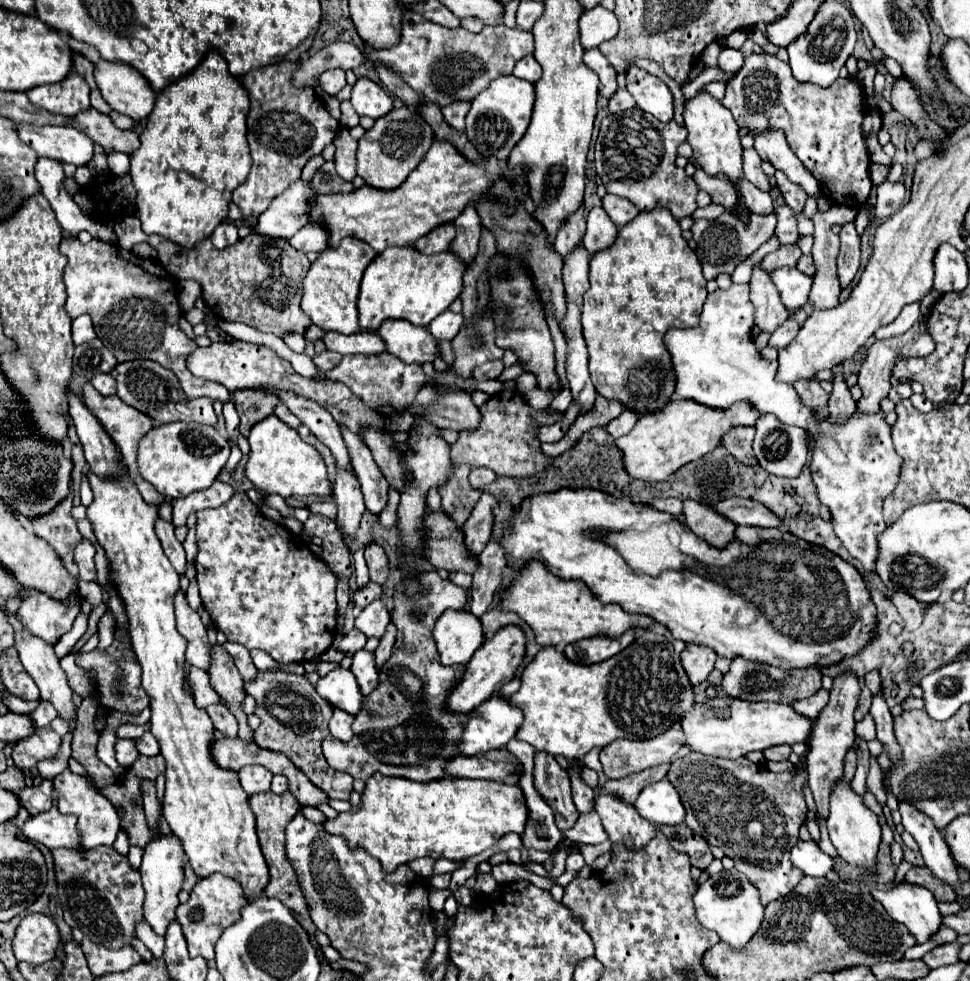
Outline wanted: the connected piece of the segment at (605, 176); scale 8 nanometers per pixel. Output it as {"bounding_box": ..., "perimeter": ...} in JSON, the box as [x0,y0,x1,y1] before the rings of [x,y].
{"bounding_box":[594,108,696,220],"perimeter":[[[640,108],[624,110],[622,114],[608,114],[602,120],[600,134],[596,140],[596,160],[594,168],[606,186],[608,194],[622,196],[630,200],[640,212],[652,212],[654,208],[666,208],[680,220],[690,216],[696,206],[696,182],[680,170],[674,162],[678,156],[678,146],[686,140],[686,128],[678,126],[674,120],[660,124],[654,116],[648,116]]]}

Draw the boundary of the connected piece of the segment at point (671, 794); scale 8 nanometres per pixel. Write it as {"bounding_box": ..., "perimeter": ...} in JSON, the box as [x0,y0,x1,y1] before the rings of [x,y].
{"bounding_box":[634,780,684,826],"perimeter":[[[668,780],[644,786],[634,806],[640,812],[640,816],[644,816],[656,826],[674,826],[684,822],[684,806],[680,804],[680,796],[672,788],[672,784],[668,784]]]}

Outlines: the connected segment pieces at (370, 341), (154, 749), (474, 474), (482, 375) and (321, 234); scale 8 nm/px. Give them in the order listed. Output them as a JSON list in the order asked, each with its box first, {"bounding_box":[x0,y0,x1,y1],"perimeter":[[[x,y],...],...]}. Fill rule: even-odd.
[{"bounding_box":[324,332,386,354],"perimeter":[[[326,332],[324,344],[328,350],[338,354],[382,354],[386,352],[386,344],[380,334],[374,332],[356,332],[356,334],[340,334]]]},{"bounding_box":[136,730,160,756],"perimeter":[[[150,730],[144,732],[140,738],[136,738],[136,750],[140,754],[146,754],[146,756],[160,754],[160,746],[158,746],[158,742],[156,742],[156,738],[154,738],[154,734]]]},{"bounding_box":[470,468,496,488],"perimeter":[[[474,468],[470,472],[470,484],[474,488],[478,486],[484,486],[484,484],[492,484],[496,480],[496,474],[490,470],[490,468]]]},{"bounding_box":[472,360,504,380],"perimeter":[[[492,360],[492,362],[486,362],[482,366],[476,366],[472,370],[472,376],[476,380],[492,380],[492,378],[498,378],[502,374],[502,370],[504,370],[502,360]]]},{"bounding_box":[290,222,328,254],"perimeter":[[[308,222],[304,228],[300,228],[292,238],[290,244],[296,250],[302,250],[304,254],[308,252],[322,252],[328,248],[328,232],[326,226],[320,222]]]}]

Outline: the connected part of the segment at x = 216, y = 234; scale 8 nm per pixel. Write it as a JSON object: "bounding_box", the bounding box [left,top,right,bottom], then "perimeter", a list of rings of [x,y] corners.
{"bounding_box":[210,222,238,248],"perimeter":[[[222,222],[222,224],[216,226],[216,230],[212,232],[210,240],[212,240],[212,244],[214,244],[216,248],[226,248],[226,246],[230,246],[230,244],[236,244],[236,242],[238,242],[238,228],[236,228],[234,224]]]}

